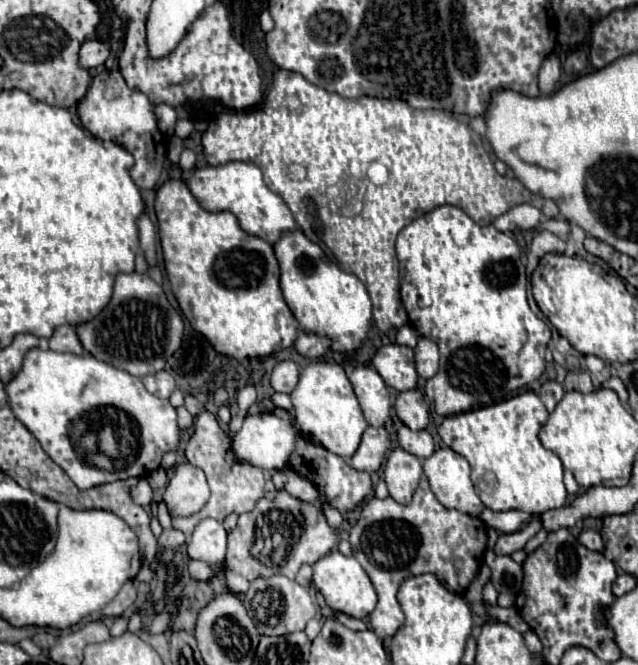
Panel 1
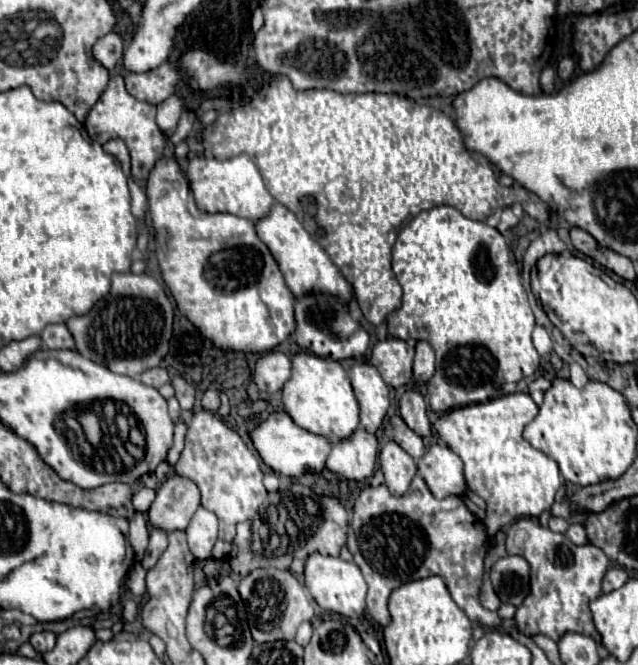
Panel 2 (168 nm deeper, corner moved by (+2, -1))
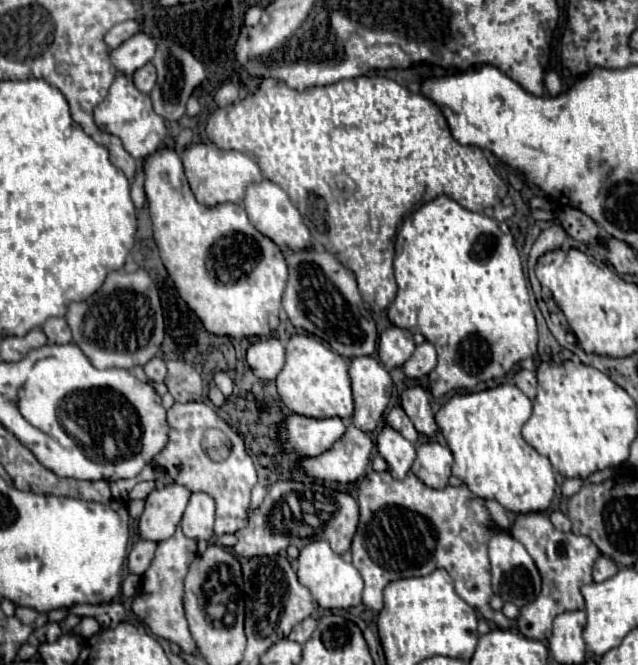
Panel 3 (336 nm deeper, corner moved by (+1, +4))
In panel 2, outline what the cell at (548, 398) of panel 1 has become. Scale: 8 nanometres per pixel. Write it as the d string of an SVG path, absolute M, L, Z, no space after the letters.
M537 377L533 383L529 383L527 393L533 397L533 401L535 401L537 405L541 405L541 403L543 403L543 393L545 393L549 387L551 387L551 383L549 383L545 377Z

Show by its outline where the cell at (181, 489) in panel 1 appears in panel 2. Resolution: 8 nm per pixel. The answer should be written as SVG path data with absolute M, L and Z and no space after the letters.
M171 475L165 483L157 487L157 497L147 511L149 525L165 533L185 529L201 505L199 489L193 481Z

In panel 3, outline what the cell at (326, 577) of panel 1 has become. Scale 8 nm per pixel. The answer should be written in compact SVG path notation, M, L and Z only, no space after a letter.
M316 540L308 546L304 546L300 550L298 556L298 580L310 590L312 598L322 606L322 608L354 608L362 602L362 588L364 588L364 580L360 576L360 572L344 562L338 554L334 554L328 546L326 540Z

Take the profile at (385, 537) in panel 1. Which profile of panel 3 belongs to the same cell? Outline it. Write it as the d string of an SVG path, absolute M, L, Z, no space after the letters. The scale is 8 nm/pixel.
M370 472L358 486L358 506L360 506L360 522L352 540L352 564L364 578L362 602L374 610L382 610L382 590L388 582L410 576L426 576L436 568L444 568L452 578L454 586L458 586L458 594L466 598L466 604L474 606L488 622L494 622L498 628L514 628L514 622L508 620L502 612L490 608L490 562L488 562L488 542L492 534L498 530L492 522L484 502L476 498L468 486L446 486L442 490L428 488L414 472L410 472L404 480L394 480L388 472Z

